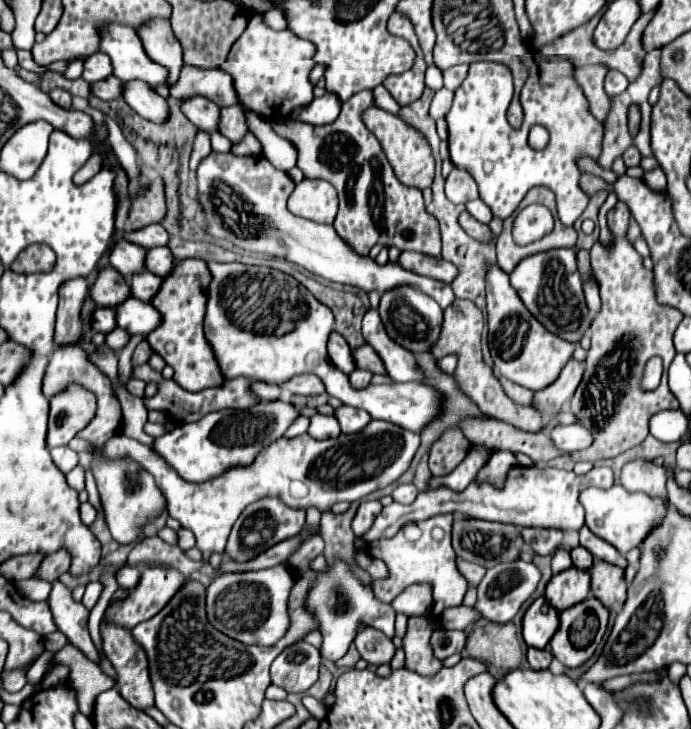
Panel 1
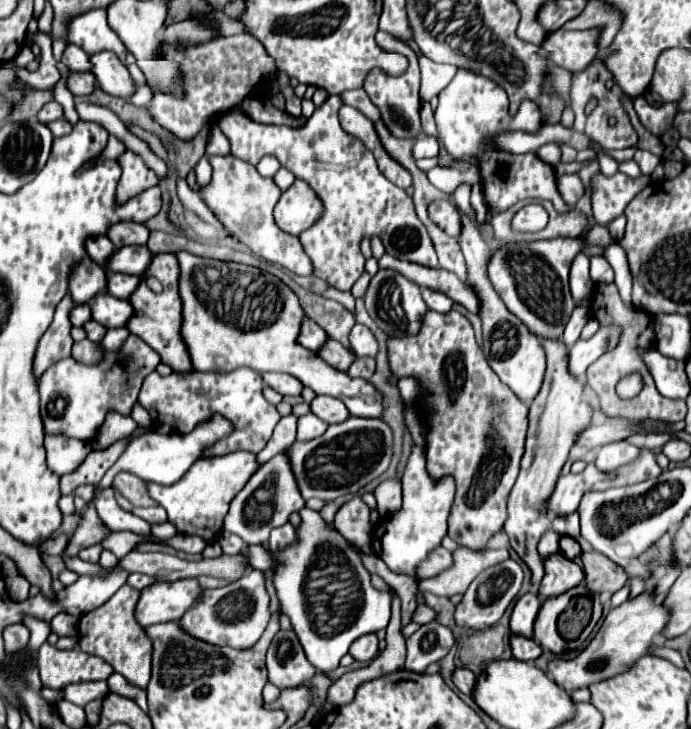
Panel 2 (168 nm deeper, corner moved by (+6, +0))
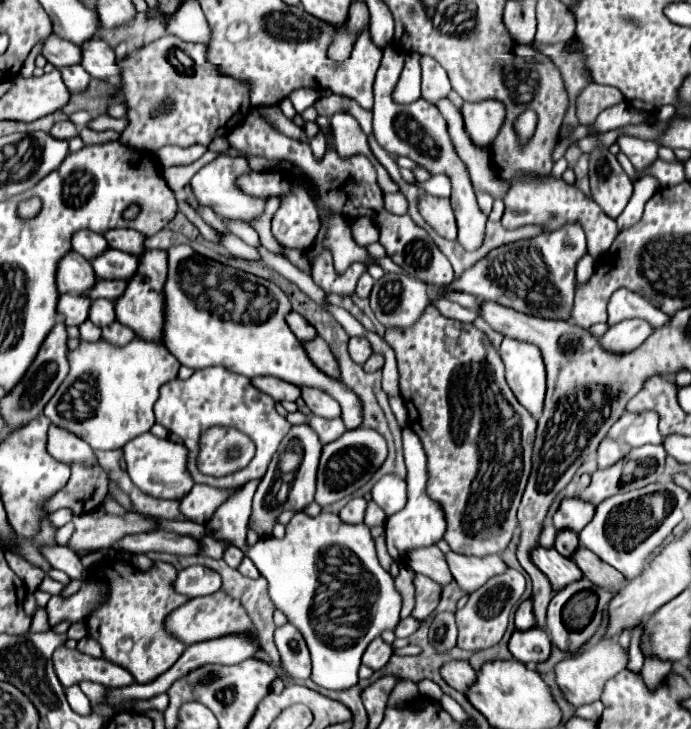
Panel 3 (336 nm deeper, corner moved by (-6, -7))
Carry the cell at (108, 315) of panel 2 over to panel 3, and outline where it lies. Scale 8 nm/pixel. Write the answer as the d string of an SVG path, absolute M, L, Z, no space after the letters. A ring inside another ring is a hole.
M92 300L88 320L96 326L108 326L114 322L114 304L112 300Z

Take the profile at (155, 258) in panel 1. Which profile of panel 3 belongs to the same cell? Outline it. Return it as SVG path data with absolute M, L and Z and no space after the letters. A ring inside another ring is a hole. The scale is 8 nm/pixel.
M110 248L92 260L92 268L98 278L128 280L136 274L138 262L140 262L138 256L132 256L126 252L116 252Z

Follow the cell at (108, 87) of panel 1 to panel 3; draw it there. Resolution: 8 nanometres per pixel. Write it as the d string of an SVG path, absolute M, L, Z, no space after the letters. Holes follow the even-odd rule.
M76 64L76 66L72 66L72 68L62 68L60 74L62 74L62 80L64 80L66 88L68 88L72 94L74 94L74 92L82 92L82 90L88 86L88 82L90 82L90 74L88 74L80 64Z

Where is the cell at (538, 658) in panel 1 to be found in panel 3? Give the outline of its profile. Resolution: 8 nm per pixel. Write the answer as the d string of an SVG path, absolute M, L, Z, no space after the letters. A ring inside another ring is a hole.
M530 628L530 630L514 630L510 636L510 652L516 660L528 664L528 662L544 662L550 656L550 640L542 628Z

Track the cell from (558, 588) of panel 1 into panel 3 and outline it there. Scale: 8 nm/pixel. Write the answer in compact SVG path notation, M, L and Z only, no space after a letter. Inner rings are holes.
M536 546L532 550L532 562L540 568L540 572L544 572L544 576L548 576L548 582L552 584L554 590L560 590L566 584L582 578L580 568L576 568L576 564L570 558L560 556L554 548L548 550Z

